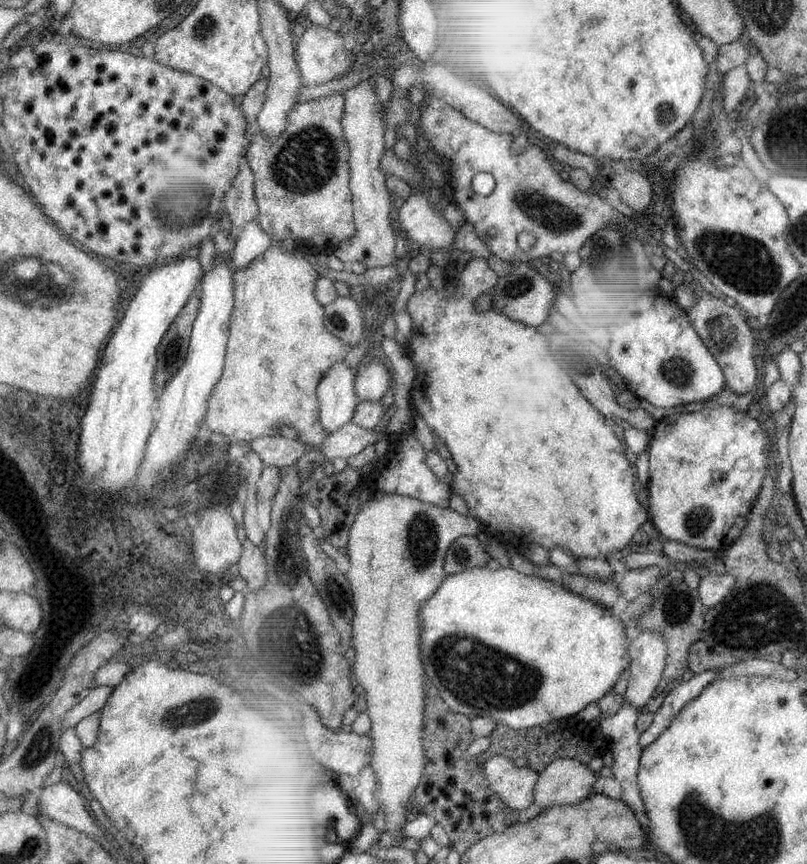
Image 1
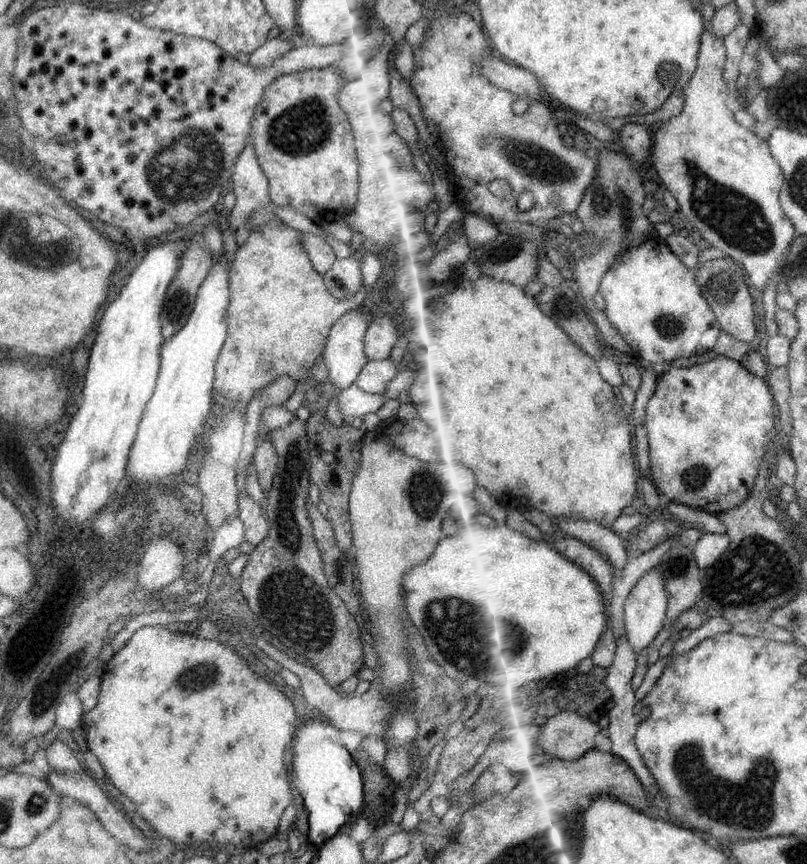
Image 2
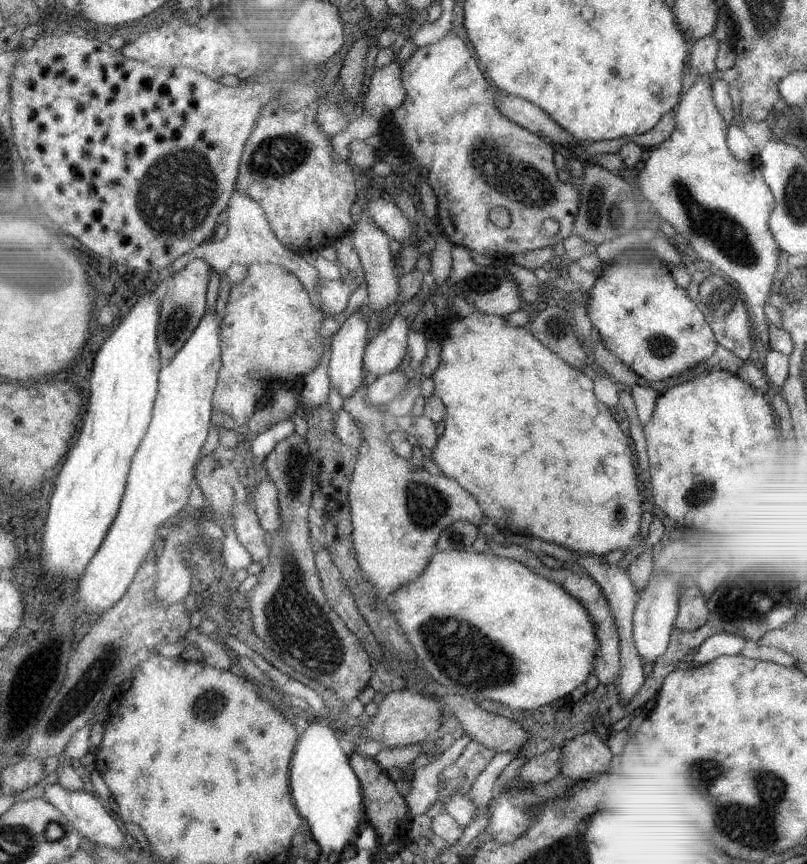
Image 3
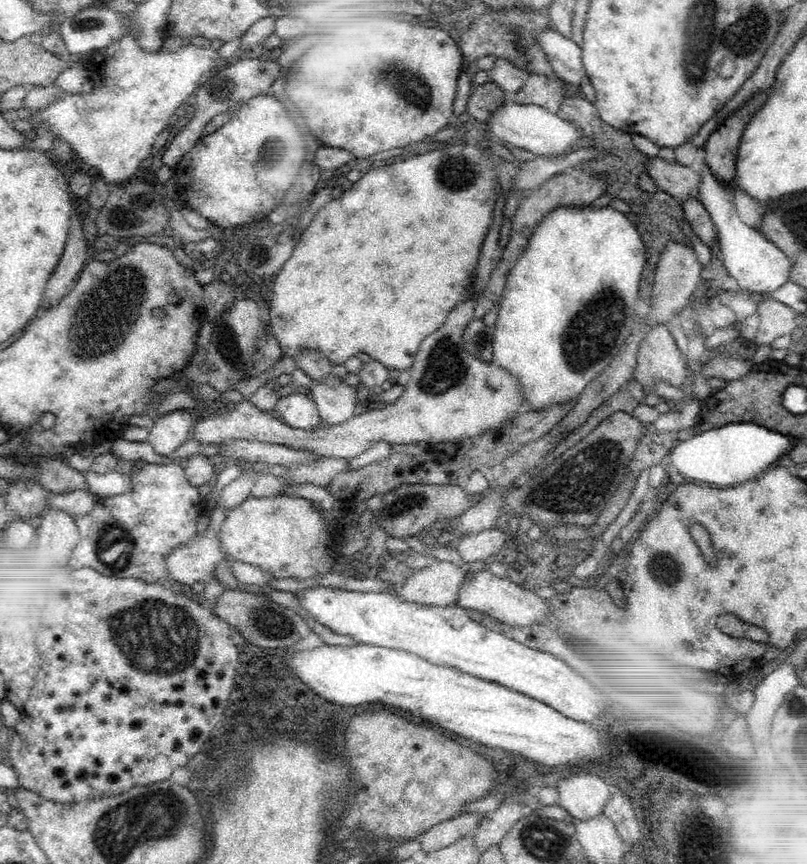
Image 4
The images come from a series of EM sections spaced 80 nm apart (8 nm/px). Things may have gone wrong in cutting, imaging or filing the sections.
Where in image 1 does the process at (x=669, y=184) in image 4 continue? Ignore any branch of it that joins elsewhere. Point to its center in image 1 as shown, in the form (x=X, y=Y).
(x=565, y=781)

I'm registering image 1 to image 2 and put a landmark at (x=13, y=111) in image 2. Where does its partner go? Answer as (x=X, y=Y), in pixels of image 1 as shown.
(x=9, y=150)

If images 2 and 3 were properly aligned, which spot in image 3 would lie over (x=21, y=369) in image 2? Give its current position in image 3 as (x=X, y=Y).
(x=17, y=400)

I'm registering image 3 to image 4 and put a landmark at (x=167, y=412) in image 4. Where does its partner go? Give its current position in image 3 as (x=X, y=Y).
(x=401, y=220)

